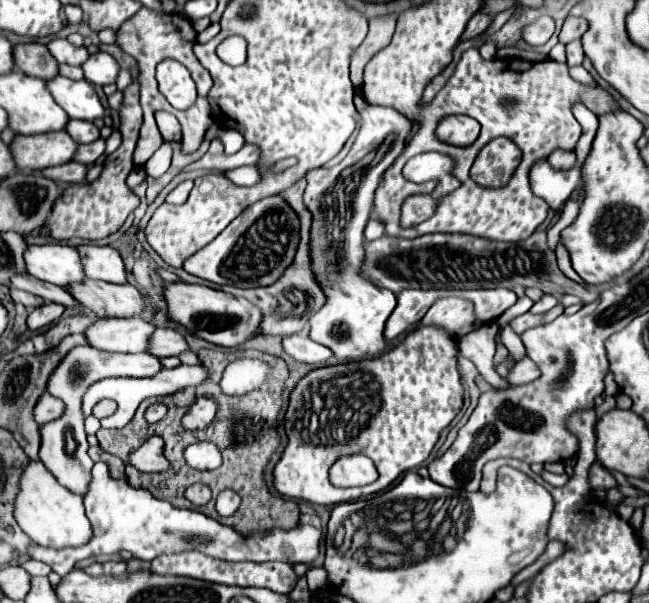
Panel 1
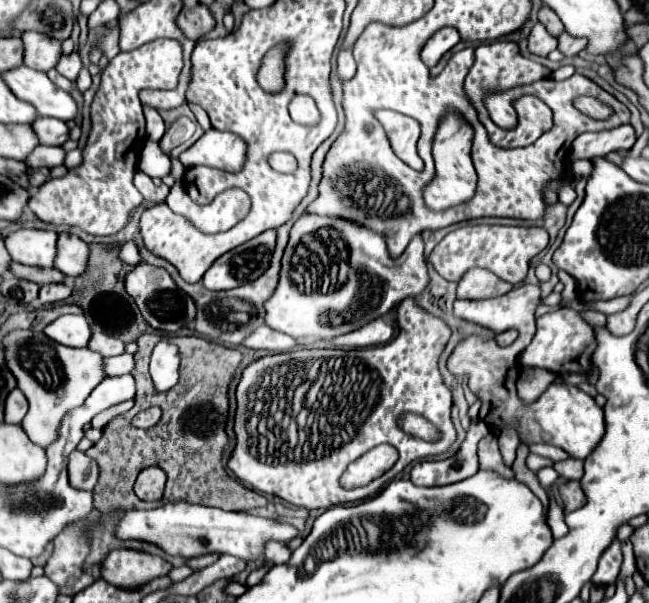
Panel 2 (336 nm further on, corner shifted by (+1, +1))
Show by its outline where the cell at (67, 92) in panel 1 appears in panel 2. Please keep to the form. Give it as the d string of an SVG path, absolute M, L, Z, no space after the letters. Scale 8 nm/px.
M27 66L3 72L7 88L23 102L31 104L39 116L53 116L59 120L73 120L77 116L77 104L71 94L57 88L47 74L31 70Z

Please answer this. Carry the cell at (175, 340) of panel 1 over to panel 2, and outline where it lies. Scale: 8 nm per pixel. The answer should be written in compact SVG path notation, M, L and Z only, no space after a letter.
M99 330L93 332L87 348L91 348L93 352L99 352L101 356L117 356L117 354L123 354L123 342L117 340L115 336L103 334Z

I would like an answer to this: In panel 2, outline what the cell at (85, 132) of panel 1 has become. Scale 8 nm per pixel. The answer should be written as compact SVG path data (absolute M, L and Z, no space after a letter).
M39 116L33 124L31 124L33 132L39 138L39 144L47 144L47 146L61 146L67 136L69 136L69 128L63 120L55 120L55 118L43 118Z

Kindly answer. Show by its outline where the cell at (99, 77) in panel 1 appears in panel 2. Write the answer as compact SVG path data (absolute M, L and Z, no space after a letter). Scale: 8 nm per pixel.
M73 52L73 54L69 54L69 56L61 56L59 62L57 62L57 66L55 66L55 70L57 70L61 76L69 78L71 82L75 82L75 78L77 78L77 74L79 74L79 70L81 70L81 58L79 58L79 54Z

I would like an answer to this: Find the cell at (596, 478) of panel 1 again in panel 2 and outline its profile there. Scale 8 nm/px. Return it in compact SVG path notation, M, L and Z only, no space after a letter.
M571 480L563 486L559 486L559 494L563 498L563 512L571 512L571 510L577 510L585 504L585 494L581 490L581 484L577 480Z

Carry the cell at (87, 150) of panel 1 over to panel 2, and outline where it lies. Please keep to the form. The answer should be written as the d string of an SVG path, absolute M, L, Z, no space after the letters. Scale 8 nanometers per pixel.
M37 146L29 158L27 158L27 168L31 170L37 170L37 168L53 168L53 166L59 166L63 164L63 158L65 158L65 150L59 148L59 146Z

